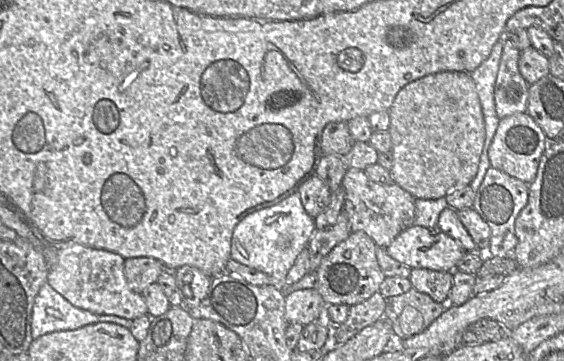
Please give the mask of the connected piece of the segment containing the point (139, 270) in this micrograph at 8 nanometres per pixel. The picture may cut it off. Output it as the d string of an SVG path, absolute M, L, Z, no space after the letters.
M150 257L125 259L124 276L129 288L141 294L149 285L156 283L165 267Z

